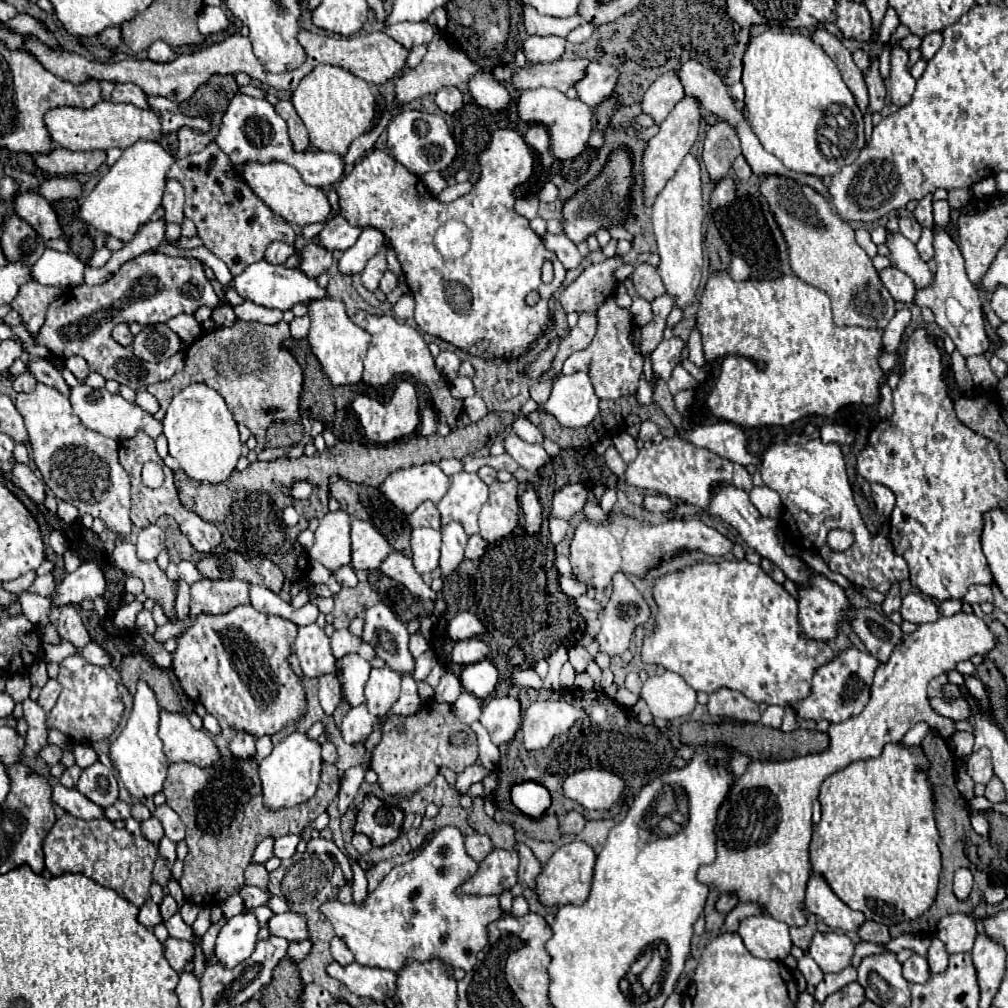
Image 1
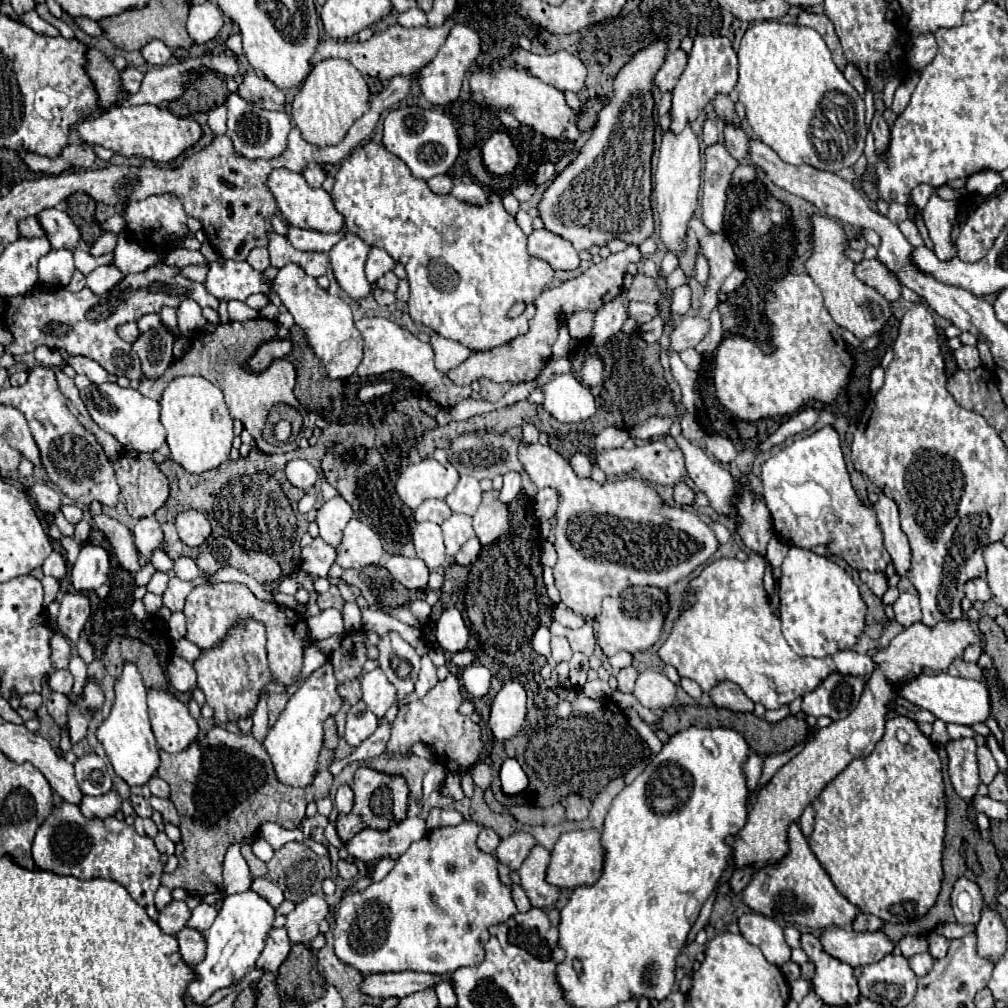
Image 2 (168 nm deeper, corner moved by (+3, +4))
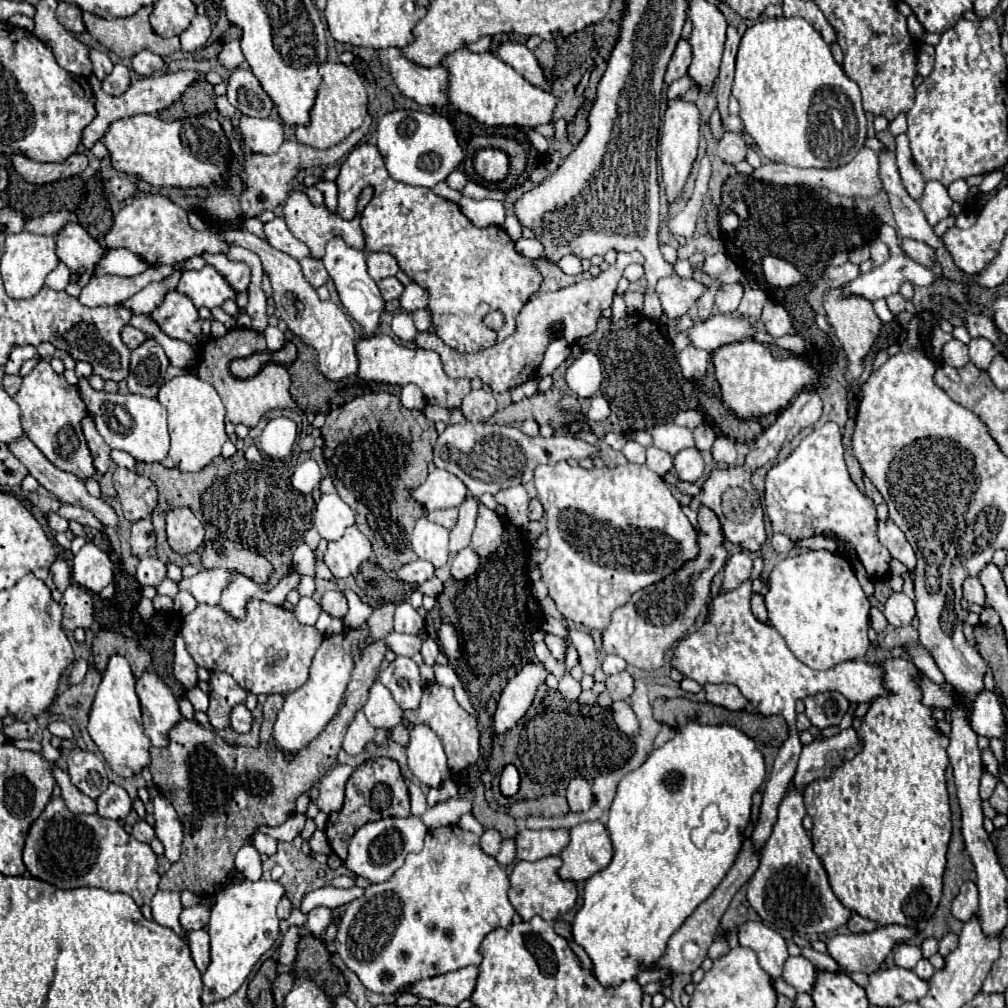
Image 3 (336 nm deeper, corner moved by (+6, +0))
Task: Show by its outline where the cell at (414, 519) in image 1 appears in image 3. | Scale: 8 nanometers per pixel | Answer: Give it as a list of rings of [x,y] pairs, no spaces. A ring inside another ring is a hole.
[[[443,508],[443,510],[435,510],[427,514],[429,520],[445,526],[445,528],[453,528],[453,524],[457,524],[457,508]]]

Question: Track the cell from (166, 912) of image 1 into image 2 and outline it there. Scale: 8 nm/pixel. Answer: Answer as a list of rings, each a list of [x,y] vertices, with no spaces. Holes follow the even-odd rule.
[[[172,900],[164,910],[160,910],[158,914],[158,926],[166,932],[166,934],[176,934],[184,928],[186,920],[190,918],[190,910],[184,902]]]

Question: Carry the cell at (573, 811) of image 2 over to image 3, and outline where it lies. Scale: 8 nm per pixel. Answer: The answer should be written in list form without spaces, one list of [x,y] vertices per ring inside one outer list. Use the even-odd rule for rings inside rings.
[[[573,778],[567,786],[567,802],[569,808],[573,812],[585,812],[589,810],[591,802],[593,802],[593,794],[591,794],[591,784],[585,778]]]

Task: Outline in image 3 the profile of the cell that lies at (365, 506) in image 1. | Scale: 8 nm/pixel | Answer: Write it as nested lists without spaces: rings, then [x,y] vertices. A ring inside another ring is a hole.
[[[379,392],[359,396],[331,410],[321,432],[325,438],[323,452],[329,476],[339,496],[355,512],[357,528],[369,538],[377,564],[385,572],[395,572],[407,562],[417,560],[409,544],[409,534],[423,508],[413,500],[411,490],[427,478],[427,464],[433,460],[431,448],[437,440],[435,424],[421,410],[403,408],[399,396]],[[405,456],[407,466],[411,466],[411,476],[405,466]]]

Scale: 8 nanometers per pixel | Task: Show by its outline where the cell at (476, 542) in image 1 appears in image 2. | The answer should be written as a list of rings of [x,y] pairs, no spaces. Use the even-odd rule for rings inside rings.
[[[470,538],[470,540],[460,548],[460,552],[456,554],[456,562],[462,564],[462,566],[468,566],[468,564],[472,564],[472,562],[478,558],[478,552],[480,552],[480,542],[478,542],[478,538]]]

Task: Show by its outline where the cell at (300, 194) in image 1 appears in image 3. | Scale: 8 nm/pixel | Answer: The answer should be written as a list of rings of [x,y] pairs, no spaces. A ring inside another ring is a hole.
[[[365,188],[358,199],[357,216],[352,220],[343,220],[341,216],[331,214],[331,212],[327,210],[327,206],[313,206],[313,204],[309,202],[309,198],[305,196],[305,192],[297,190],[297,192],[293,192],[293,194],[287,198],[285,208],[283,208],[283,214],[285,214],[285,222],[287,222],[289,230],[291,230],[291,234],[309,248],[309,252],[311,252],[313,258],[323,258],[323,254],[325,254],[325,244],[327,244],[331,238],[335,238],[335,236],[341,236],[351,248],[365,250],[365,236],[363,236],[363,232],[361,232],[359,218],[361,217],[363,208],[369,203],[372,196],[373,188]]]

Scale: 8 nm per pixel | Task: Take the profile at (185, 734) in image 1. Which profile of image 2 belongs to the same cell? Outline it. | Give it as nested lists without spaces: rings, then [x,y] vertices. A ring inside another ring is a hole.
[[[148,690],[148,708],[152,732],[158,740],[160,750],[176,754],[188,748],[192,740],[198,740],[200,728],[196,720],[190,716],[188,708],[170,692]]]

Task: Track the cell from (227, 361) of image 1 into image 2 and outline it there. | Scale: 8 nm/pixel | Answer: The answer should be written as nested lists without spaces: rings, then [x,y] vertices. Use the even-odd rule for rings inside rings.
[[[264,318],[218,324],[214,332],[204,332],[198,338],[194,338],[190,344],[190,350],[180,360],[174,360],[172,366],[164,372],[164,376],[160,376],[156,380],[144,378],[138,386],[138,390],[152,400],[160,400],[164,388],[174,378],[185,375],[204,376],[206,380],[210,380],[212,384],[216,384],[222,390],[230,416],[244,424],[244,428],[252,434],[256,447],[260,451],[268,455],[288,453],[298,447],[297,442],[282,443],[279,446],[267,443],[262,438],[262,430],[264,430],[270,408],[274,404],[280,404],[280,402],[296,408],[303,417],[304,427],[307,426],[308,412],[298,404],[298,400],[292,394],[294,384],[296,384],[294,366],[286,358],[280,358],[280,360],[274,360],[264,372],[246,370],[246,362],[256,354],[258,346],[268,342],[268,340],[274,340],[276,334],[278,334],[278,324],[272,320],[264,320]],[[200,364],[204,364],[204,366],[200,368]],[[200,370],[202,370],[202,374],[200,374]],[[248,372],[252,372],[252,376],[248,376]]]

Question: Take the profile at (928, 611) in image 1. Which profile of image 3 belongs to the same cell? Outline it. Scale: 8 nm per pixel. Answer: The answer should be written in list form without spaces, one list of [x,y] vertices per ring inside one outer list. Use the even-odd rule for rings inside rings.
[[[893,592],[883,606],[883,614],[891,626],[909,626],[915,616],[915,604],[903,592]]]

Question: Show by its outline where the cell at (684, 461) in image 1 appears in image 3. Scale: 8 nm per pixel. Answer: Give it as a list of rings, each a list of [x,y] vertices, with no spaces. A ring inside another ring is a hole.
[[[459,422],[449,424],[443,434],[439,434],[433,446],[433,462],[437,468],[443,468],[455,474],[475,498],[481,498],[485,492],[497,494],[499,490],[525,484],[533,480],[537,464],[557,464],[569,458],[593,456],[595,448],[583,440],[555,434],[551,438],[527,436],[517,426],[489,424],[489,422]]]

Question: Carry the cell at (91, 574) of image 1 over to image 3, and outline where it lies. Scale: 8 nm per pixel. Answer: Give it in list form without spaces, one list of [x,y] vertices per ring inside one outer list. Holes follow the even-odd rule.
[[[87,540],[79,554],[73,558],[73,578],[83,588],[99,594],[113,580],[113,564],[107,552]]]

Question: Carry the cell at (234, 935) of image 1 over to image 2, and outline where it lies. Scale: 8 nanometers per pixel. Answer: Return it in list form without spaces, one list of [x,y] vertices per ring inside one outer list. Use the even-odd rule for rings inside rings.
[[[248,890],[242,894],[226,896],[222,902],[222,908],[214,920],[214,924],[206,930],[206,958],[192,966],[194,980],[188,984],[188,996],[204,1004],[206,998],[210,998],[216,990],[230,986],[232,982],[240,980],[246,972],[250,972],[260,958],[260,952],[264,948],[264,938],[274,922],[274,908],[260,898],[256,892]]]

